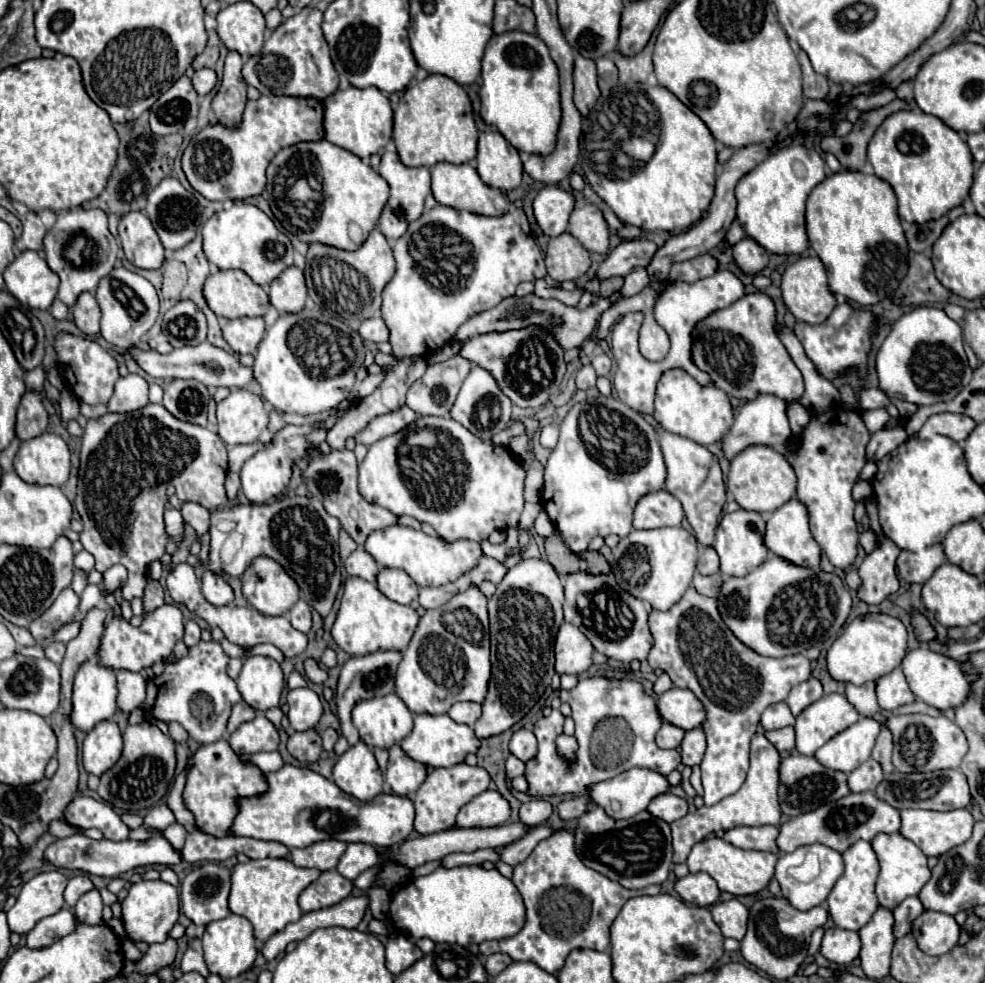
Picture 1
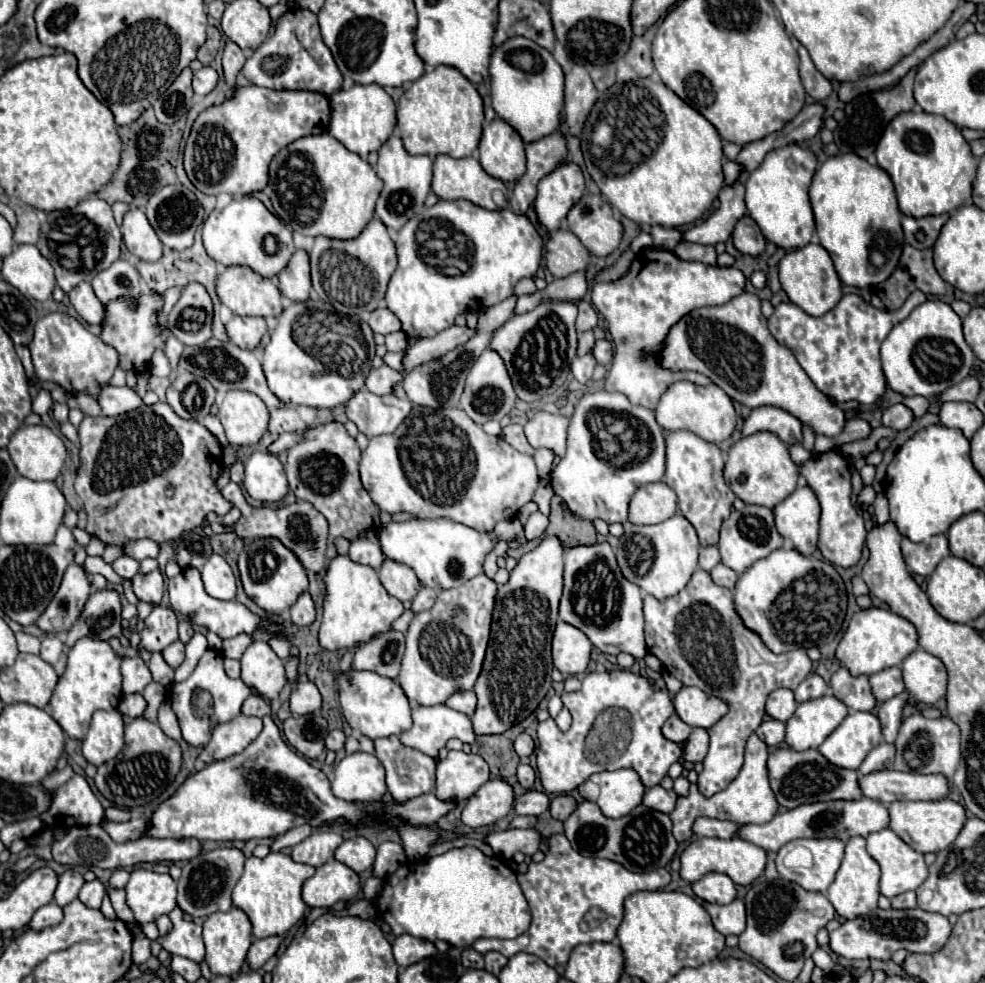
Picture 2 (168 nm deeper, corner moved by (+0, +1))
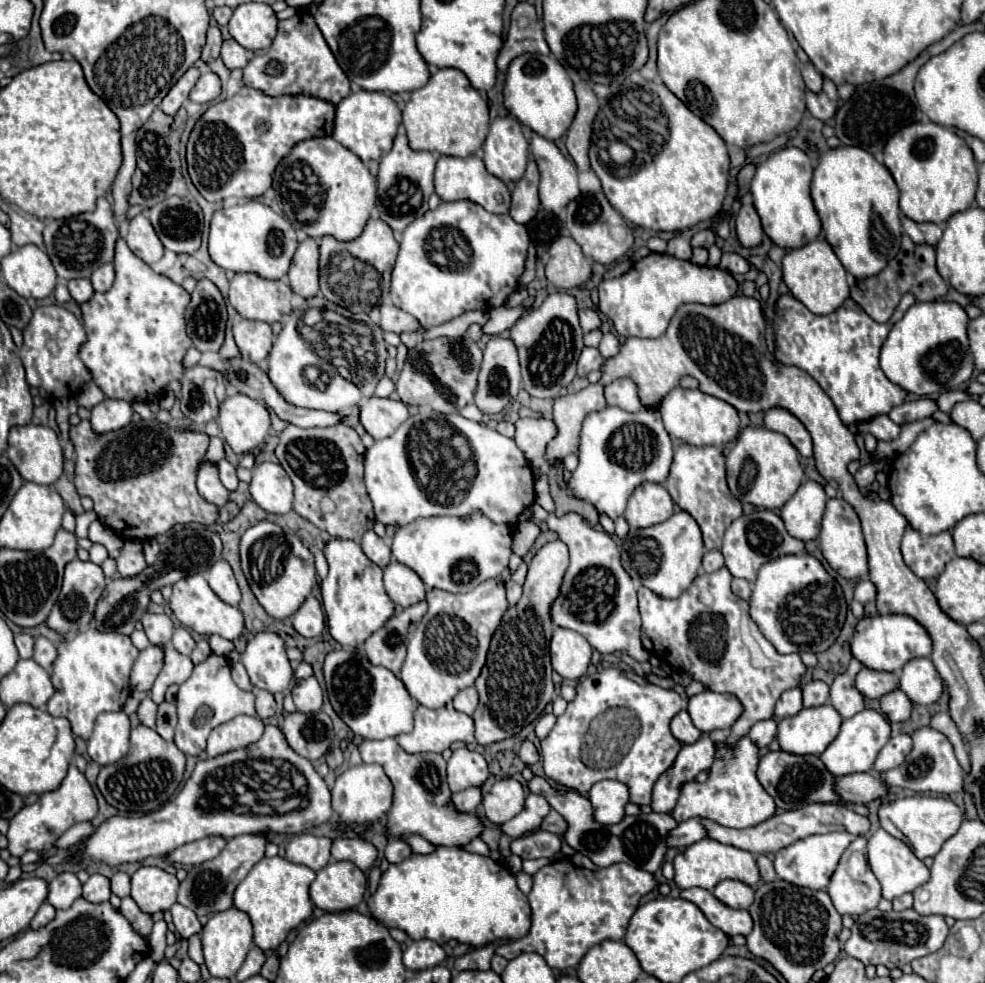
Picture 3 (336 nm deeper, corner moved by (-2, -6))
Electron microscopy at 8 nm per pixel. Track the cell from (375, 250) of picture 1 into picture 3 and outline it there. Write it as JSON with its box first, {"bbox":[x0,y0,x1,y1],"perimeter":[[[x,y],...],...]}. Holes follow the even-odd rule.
{"bbox":[319,219,399,313],"perimeter":[[[369,219],[363,233],[349,243],[333,237],[319,239],[319,287],[327,301],[349,309],[351,313],[369,313],[373,307],[389,301],[389,279],[397,259],[399,245],[393,231],[381,219]]]}

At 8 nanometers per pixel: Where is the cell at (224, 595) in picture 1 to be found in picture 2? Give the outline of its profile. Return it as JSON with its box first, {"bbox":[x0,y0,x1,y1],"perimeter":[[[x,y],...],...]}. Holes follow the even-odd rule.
{"bbox":[201,554,237,600],"perimeter":[[[213,554],[207,560],[207,564],[201,570],[201,576],[203,576],[205,590],[213,598],[219,598],[219,600],[233,600],[235,598],[237,584],[235,584],[233,570],[219,554]]]}

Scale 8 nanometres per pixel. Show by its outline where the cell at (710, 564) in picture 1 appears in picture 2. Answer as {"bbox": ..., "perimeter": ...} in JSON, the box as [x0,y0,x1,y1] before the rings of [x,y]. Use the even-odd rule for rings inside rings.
{"bbox":[699,546,721,572],"perimeter":[[[705,546],[705,548],[701,548],[701,552],[699,552],[699,568],[711,572],[719,562],[721,562],[721,556],[719,556],[717,546]]]}

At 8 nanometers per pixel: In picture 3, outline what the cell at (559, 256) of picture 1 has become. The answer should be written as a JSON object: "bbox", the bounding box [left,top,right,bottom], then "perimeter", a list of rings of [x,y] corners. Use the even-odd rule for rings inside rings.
{"bbox":[545,237,591,289],"perimeter":[[[559,237],[549,247],[545,275],[557,289],[579,287],[591,277],[591,259],[583,255],[581,247],[571,237]]]}

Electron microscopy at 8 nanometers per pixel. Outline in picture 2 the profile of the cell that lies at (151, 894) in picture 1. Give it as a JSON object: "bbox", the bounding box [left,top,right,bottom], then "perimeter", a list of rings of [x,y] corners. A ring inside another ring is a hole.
{"bbox":[125,868,177,924],"perimeter":[[[135,868],[125,886],[125,892],[127,904],[141,924],[153,922],[177,906],[177,882],[169,874]]]}

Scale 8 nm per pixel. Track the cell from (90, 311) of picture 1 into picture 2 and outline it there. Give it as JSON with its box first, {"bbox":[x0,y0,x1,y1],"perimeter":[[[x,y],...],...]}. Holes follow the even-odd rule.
{"bbox":[69,282,105,324],"perimeter":[[[79,282],[79,286],[75,286],[75,290],[71,290],[69,300],[83,320],[87,320],[89,324],[101,324],[103,314],[105,314],[103,304],[95,296],[89,282]]]}

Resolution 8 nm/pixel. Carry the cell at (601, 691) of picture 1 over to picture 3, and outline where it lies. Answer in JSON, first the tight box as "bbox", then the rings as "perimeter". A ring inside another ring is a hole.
{"bbox":[541,667,683,805],"perimeter":[[[611,667],[603,669],[601,673],[581,677],[577,697],[557,719],[555,727],[551,729],[551,737],[545,739],[545,745],[541,741],[543,771],[557,785],[565,785],[581,795],[585,795],[591,785],[601,779],[617,779],[629,787],[633,803],[649,805],[653,785],[667,769],[673,767],[681,749],[681,743],[669,731],[671,719],[681,709],[683,699],[675,691],[661,689],[633,671],[619,671]],[[607,709],[609,713],[603,713]],[[599,713],[601,717],[597,717]],[[595,717],[597,721],[593,721]]]}

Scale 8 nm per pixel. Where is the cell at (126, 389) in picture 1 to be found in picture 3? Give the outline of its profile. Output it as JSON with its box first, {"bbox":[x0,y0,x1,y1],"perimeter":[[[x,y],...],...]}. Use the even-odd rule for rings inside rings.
{"bbox":[91,399,133,433],"perimeter":[[[105,399],[103,403],[95,405],[91,411],[91,425],[97,433],[107,433],[113,429],[121,429],[131,423],[133,407],[121,399]]]}

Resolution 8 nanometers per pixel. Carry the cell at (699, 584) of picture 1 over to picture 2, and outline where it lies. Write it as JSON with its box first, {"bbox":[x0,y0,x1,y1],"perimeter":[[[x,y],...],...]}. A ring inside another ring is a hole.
{"bbox":[711,564,737,588],"perimeter":[[[717,564],[715,566],[715,570],[711,570],[711,576],[713,576],[713,580],[719,584],[719,586],[725,586],[725,588],[735,588],[735,582],[737,582],[737,574],[731,570],[731,568],[727,568],[727,566],[723,566],[723,564]]]}

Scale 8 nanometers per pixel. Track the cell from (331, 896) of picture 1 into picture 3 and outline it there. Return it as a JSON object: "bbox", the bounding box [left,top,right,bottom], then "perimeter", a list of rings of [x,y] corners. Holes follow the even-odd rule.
{"bbox":[309,861,367,911],"perimeter":[[[331,861],[317,871],[309,895],[313,905],[323,911],[349,911],[363,901],[365,887],[367,879],[361,869],[349,861]]]}

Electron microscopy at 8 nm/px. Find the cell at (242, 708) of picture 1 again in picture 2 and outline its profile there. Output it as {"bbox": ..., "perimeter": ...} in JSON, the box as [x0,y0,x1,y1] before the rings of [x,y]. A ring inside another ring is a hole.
{"bbox":[243,692,271,718],"perimeter":[[[253,692],[253,694],[245,700],[245,704],[243,704],[243,714],[263,718],[265,714],[271,714],[271,706],[269,706],[269,702],[267,702],[263,696],[259,696],[259,694]]]}

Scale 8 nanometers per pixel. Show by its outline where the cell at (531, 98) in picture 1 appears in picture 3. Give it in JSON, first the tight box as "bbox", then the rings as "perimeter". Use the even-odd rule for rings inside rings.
{"bbox":[503,53,577,141],"perimeter":[[[523,53],[509,63],[503,89],[503,105],[525,127],[551,141],[559,139],[569,129],[577,113],[573,81],[569,79],[567,71],[557,59],[539,53]]]}

